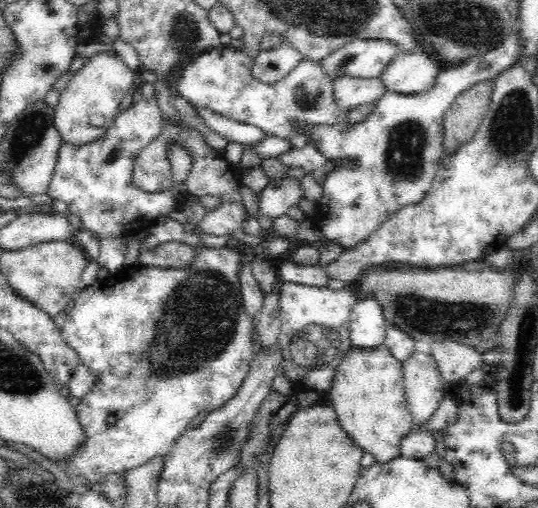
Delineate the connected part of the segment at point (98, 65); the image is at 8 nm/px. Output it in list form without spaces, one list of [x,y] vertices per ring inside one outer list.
[[[104,50],[96,52],[86,64],[72,76],[70,84],[60,96],[60,104],[56,106],[56,130],[64,138],[66,144],[92,144],[94,140],[102,138],[112,122],[118,116],[118,106],[126,98],[128,90],[136,84],[136,74],[132,72],[118,50]]]

